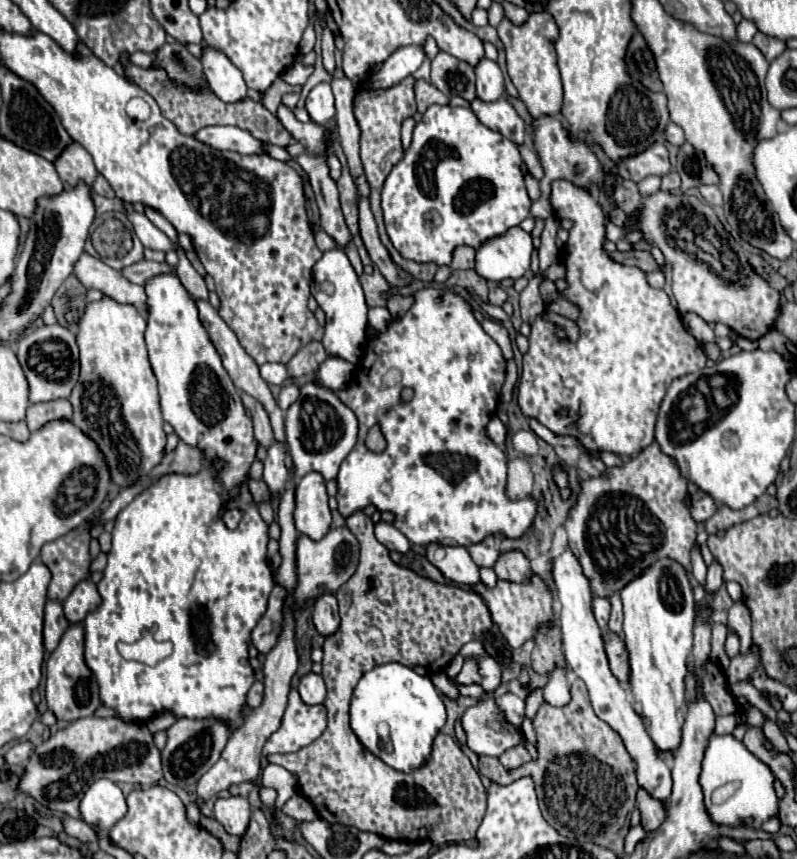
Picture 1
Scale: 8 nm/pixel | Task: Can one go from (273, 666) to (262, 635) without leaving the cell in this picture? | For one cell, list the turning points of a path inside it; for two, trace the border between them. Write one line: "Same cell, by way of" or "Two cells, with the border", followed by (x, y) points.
Two cells, with the border (266, 655), (278, 644), (278, 637), (281, 635), (281, 632), (283, 631), (282, 624), (285, 604), (289, 603)

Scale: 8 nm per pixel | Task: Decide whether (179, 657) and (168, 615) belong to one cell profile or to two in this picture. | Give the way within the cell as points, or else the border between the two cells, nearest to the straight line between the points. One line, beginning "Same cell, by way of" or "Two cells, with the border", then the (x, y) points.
Same cell, by way of (180, 656)

